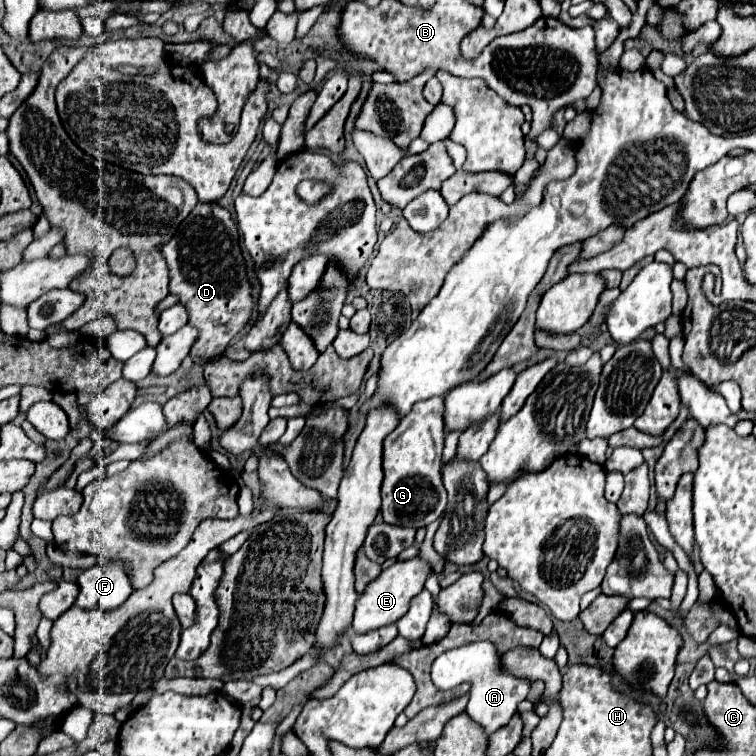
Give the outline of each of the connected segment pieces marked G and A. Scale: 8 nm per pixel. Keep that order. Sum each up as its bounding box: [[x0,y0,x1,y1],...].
[[382,398,446,528],[432,642,530,736]]

